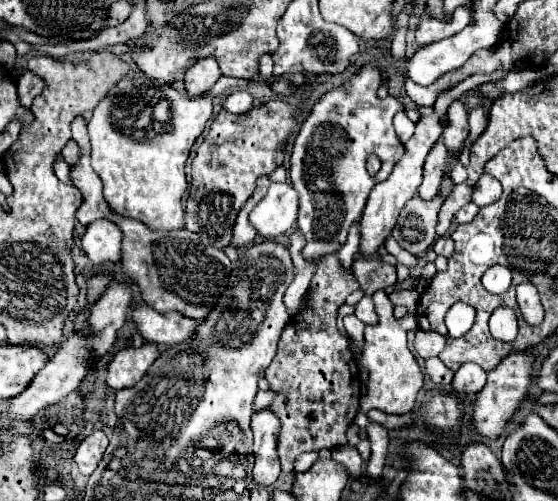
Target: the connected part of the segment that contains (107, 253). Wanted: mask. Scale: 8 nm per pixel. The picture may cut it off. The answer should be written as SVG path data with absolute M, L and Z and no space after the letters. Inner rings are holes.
M96 220L86 228L82 236L82 252L90 258L92 264L118 262L120 260L120 236L118 226L110 220Z

